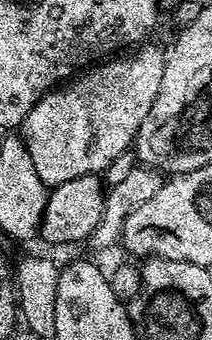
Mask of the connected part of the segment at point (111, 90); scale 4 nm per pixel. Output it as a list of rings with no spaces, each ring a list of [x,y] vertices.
[[[139,45],[125,56],[114,56],[89,67],[73,80],[44,95],[32,112],[28,112],[20,127],[20,137],[28,148],[28,156],[32,156],[36,176],[40,176],[46,187],[53,188],[68,180],[76,180],[76,176],[101,175],[102,170],[108,169],[125,150],[129,151],[133,147],[140,124],[144,124],[144,116],[148,116],[155,102],[156,92],[160,92],[160,79],[164,76],[166,56],[163,47],[150,45]]]

